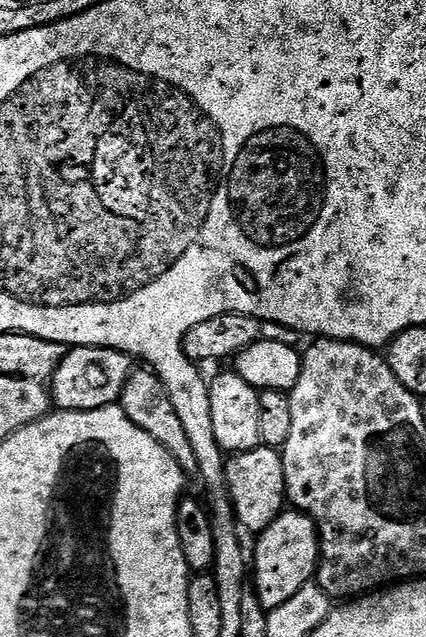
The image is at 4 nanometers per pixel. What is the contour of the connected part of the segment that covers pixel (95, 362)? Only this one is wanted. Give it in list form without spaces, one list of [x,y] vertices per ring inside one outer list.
[[[73,348],[64,353],[50,385],[50,396],[61,412],[85,412],[111,408],[123,397],[128,375],[134,370],[133,357],[117,348]]]

